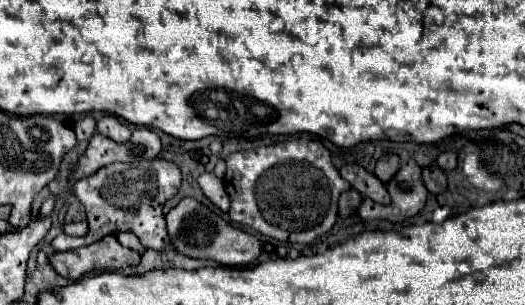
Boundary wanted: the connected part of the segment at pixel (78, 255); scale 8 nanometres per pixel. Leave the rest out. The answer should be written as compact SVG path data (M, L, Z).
M114 234L104 236L96 244L56 252L50 258L50 264L56 268L56 272L64 278L78 280L80 276L92 272L92 270L116 270L116 268L128 268L140 264L140 254L124 248Z

